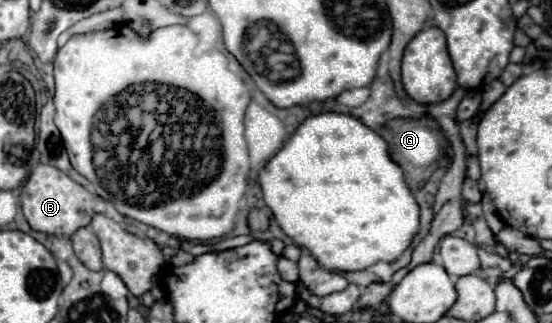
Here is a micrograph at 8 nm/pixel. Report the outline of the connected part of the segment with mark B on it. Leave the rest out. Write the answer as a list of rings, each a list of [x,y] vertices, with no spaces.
[[[38,164],[30,172],[28,180],[22,186],[20,202],[30,228],[44,234],[54,234],[54,236],[72,236],[78,228],[88,226],[94,214],[104,214],[106,210],[106,202],[102,198],[94,198],[78,182],[74,182],[64,172],[48,164]]]

